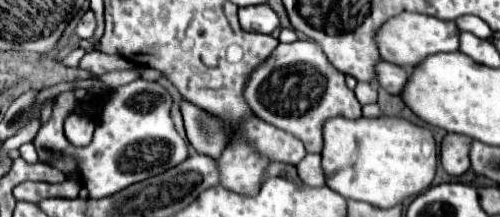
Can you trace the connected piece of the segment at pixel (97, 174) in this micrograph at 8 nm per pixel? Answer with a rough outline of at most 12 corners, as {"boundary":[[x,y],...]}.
{"boundary":[[142,78],[114,88],[92,142],[66,140],[74,92],[32,142],[72,156],[90,198],[188,158],[170,94]]}

